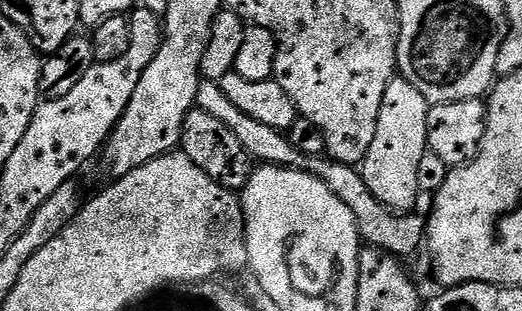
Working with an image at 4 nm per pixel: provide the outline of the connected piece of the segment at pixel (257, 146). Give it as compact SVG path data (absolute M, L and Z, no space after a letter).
M203 83L197 92L196 108L207 111L207 115L215 115L219 123L227 123L231 131L235 131L235 139L246 151L254 162L267 165L285 165L289 169L304 169L306 173L323 179L337 195L351 207L357 220L357 230L361 232L362 242L374 249L382 249L393 253L402 259L413 257L417 252L422 252L427 241L427 221L424 216L416 217L413 211L394 211L379 203L371 191L367 191L367 183L363 183L360 172L352 165L344 165L330 159L328 156L308 157L300 153L293 145L292 140L282 130L275 127L263 127L251 115L243 115L227 95L223 95L220 84Z

